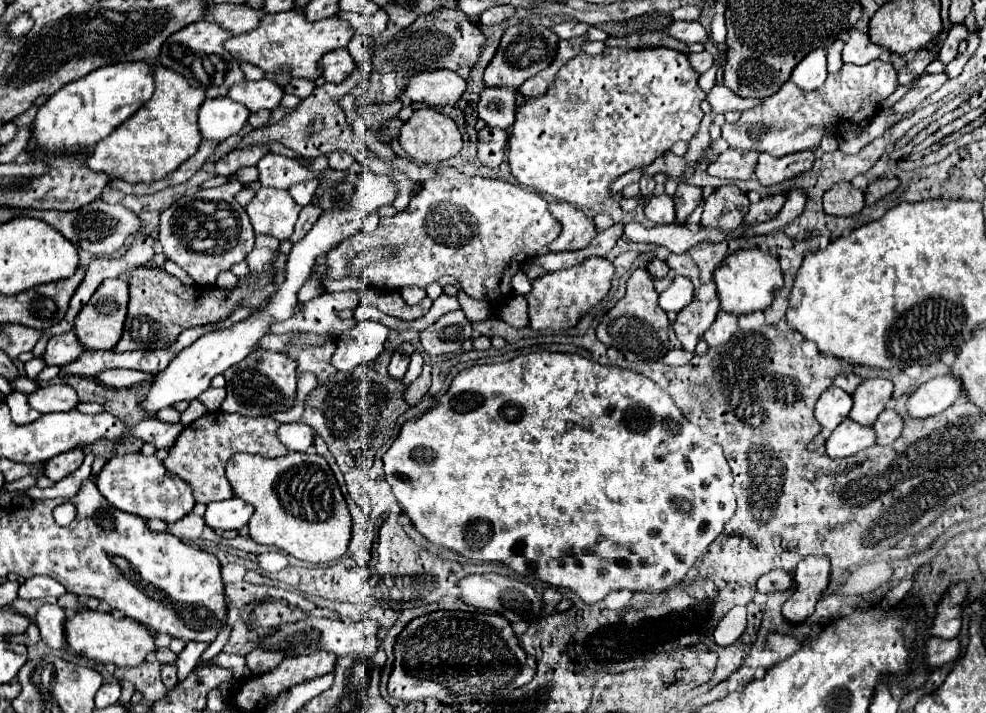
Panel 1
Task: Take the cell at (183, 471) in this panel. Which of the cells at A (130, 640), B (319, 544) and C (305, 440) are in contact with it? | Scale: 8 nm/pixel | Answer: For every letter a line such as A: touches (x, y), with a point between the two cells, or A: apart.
A: apart
B: touches (250, 453)
C: touches (280, 440)

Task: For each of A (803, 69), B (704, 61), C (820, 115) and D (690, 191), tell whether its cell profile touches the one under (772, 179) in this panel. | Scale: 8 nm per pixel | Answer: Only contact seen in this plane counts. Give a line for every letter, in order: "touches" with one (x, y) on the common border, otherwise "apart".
A: apart
B: apart
C: touches (787, 153)
D: apart

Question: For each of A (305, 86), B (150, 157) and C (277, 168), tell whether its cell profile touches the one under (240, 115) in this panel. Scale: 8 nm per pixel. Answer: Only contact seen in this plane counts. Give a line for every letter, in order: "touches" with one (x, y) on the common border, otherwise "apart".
A: apart
B: touches (197, 119)
C: apart

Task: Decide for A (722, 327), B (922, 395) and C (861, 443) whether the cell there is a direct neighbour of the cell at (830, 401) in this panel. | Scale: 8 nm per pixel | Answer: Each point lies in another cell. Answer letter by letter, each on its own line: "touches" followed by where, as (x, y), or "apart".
A: apart
B: apart
C: touches (840, 423)

